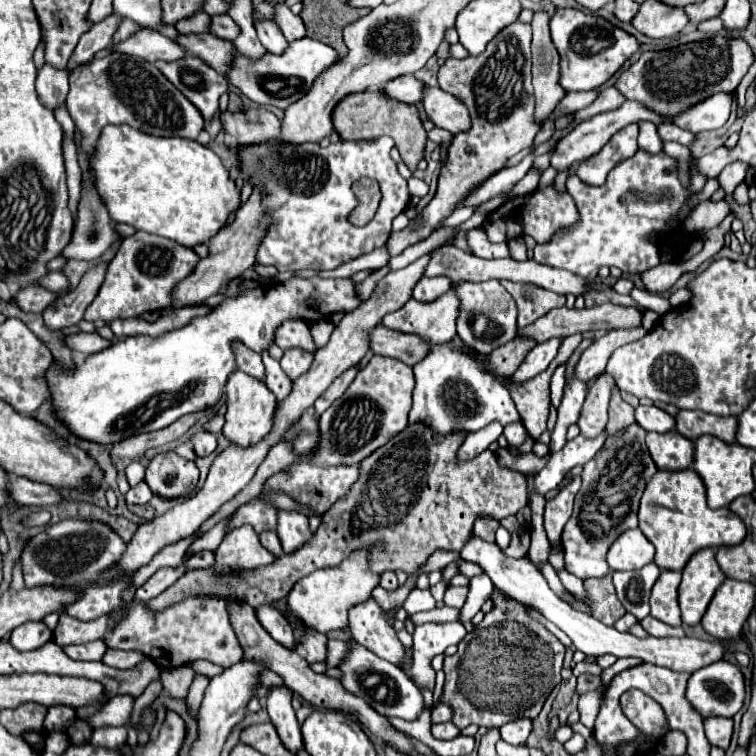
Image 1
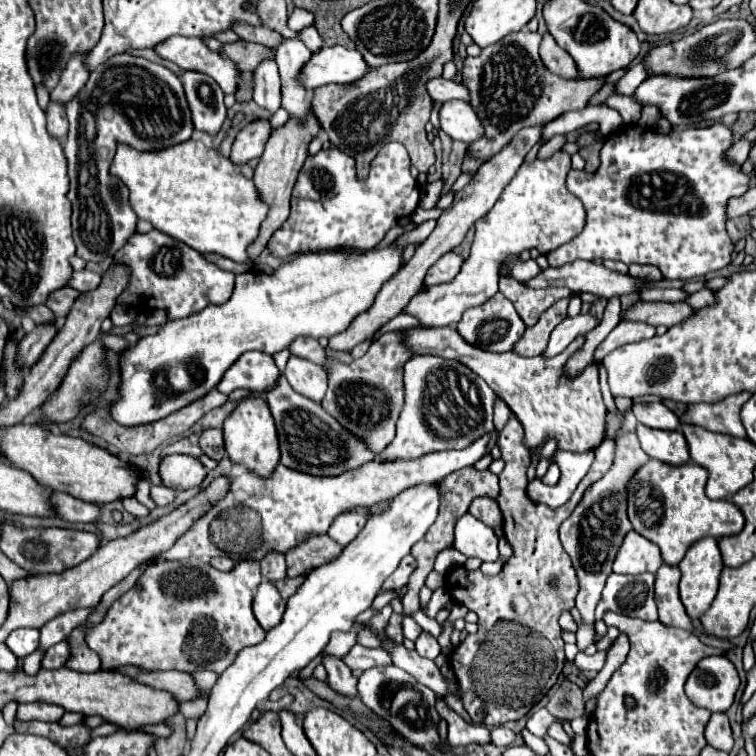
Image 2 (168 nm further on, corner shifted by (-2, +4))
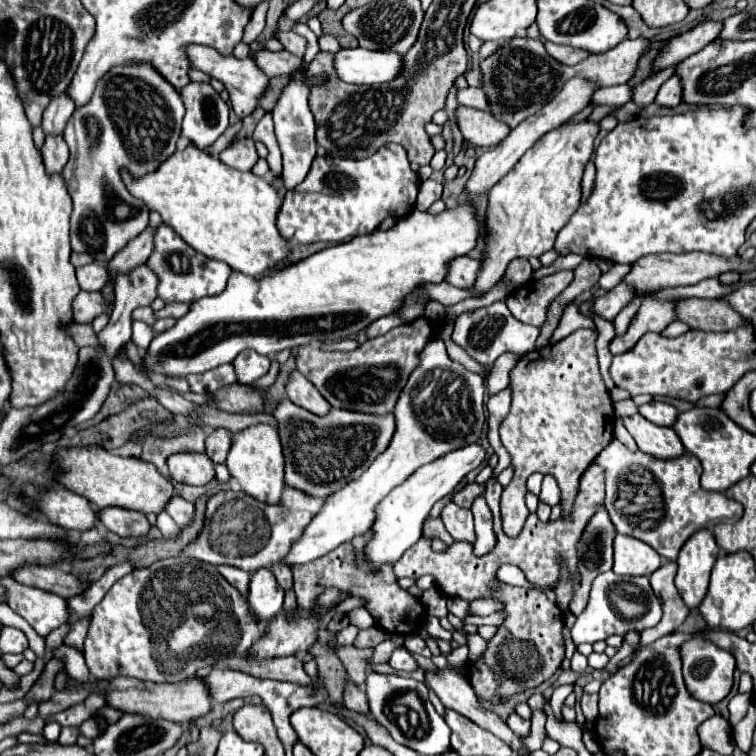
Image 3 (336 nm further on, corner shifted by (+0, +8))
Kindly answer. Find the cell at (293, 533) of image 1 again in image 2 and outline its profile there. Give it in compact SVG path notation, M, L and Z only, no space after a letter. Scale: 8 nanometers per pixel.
M328 535L310 537L308 541L294 547L286 555L288 577L298 577L298 575L306 577L312 569L326 565L332 557L338 557L340 549L342 549L342 545L332 541Z

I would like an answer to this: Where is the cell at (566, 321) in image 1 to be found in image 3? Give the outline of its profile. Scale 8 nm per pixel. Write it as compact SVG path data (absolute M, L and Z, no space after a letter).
M680 299L676 305L678 321L684 321L690 329L702 331L730 331L742 325L742 317L722 299Z

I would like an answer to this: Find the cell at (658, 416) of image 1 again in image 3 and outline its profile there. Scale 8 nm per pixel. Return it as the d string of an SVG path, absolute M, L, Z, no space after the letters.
M652 401L652 403L640 405L638 411L640 411L642 417L646 417L648 421L658 423L662 427L672 427L676 417L678 417L676 407L670 405L670 403L664 403L664 401Z

